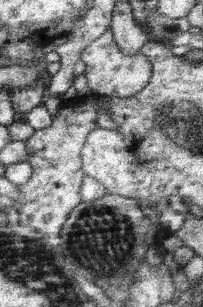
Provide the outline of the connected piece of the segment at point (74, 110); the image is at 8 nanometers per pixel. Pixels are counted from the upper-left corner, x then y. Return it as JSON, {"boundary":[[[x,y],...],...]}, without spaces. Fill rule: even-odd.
{"boundary":[[[103,95],[76,96],[59,106],[49,128],[35,131],[29,140],[25,140],[33,151],[29,158],[33,165],[33,176],[19,186],[21,200],[17,202],[17,208],[21,209],[21,224],[31,226],[43,234],[61,234],[73,210],[84,200],[80,190],[88,174],[85,171],[83,152],[89,134],[99,127],[97,110],[103,109],[109,113]]]}

